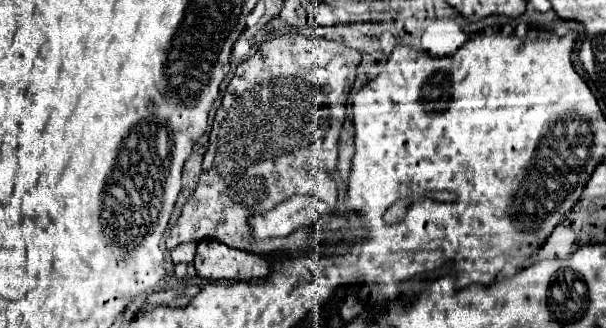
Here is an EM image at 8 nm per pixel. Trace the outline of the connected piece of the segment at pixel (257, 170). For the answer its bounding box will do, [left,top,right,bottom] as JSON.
[166,35,362,253]

